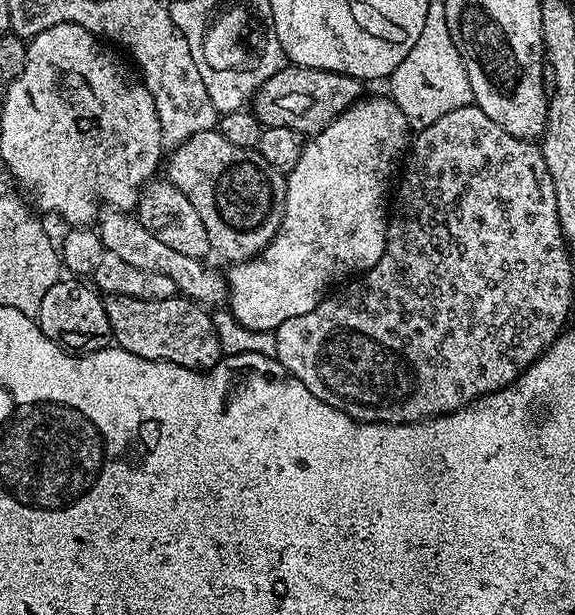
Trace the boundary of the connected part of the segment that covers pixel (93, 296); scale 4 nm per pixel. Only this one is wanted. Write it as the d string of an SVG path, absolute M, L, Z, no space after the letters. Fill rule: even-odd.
M58 280L55 285L52 286L51 289L47 291L47 296L43 296L43 304L39 304L39 312L35 316L35 321L38 326L40 326L41 331L49 337L52 342L54 342L57 346L62 346L63 349L68 350L74 354L93 354L97 350L104 350L106 346L110 345L113 342L113 333L111 332L111 320L107 320L107 312L105 311L105 304L102 298L102 295L98 293L96 289L92 285L86 284L84 286L84 281L81 280L71 280L75 282L65 282L66 280Z

